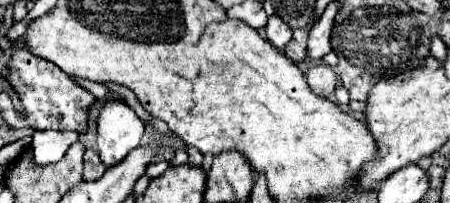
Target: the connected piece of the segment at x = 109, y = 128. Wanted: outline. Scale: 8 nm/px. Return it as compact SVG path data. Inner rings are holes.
M117 99L103 103L97 117L97 145L103 165L117 165L129 151L139 145L143 135L143 121L137 113Z

